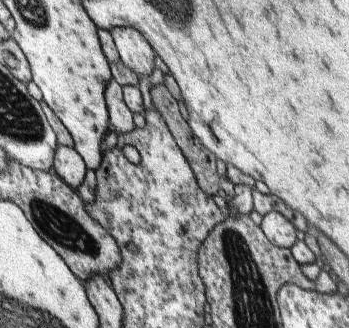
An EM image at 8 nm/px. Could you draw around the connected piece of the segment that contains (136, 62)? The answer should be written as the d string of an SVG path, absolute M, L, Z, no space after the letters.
M112 28L110 33L124 65L139 77L152 75L156 54L149 40L134 28Z

